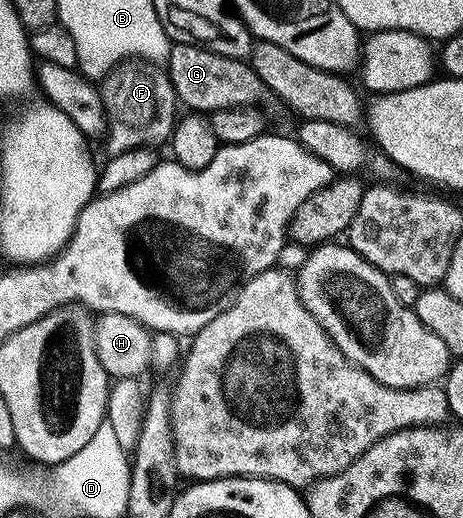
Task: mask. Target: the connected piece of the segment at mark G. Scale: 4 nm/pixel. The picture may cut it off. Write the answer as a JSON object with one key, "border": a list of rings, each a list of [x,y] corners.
{"border":[[[188,42],[173,43],[171,52],[168,53],[166,73],[175,90],[177,101],[183,107],[185,105],[185,109],[198,114],[242,106],[256,108],[262,104],[272,112],[282,108],[280,100],[270,94],[265,82],[254,73],[251,63],[243,59],[223,57],[203,46],[190,45]]]}

